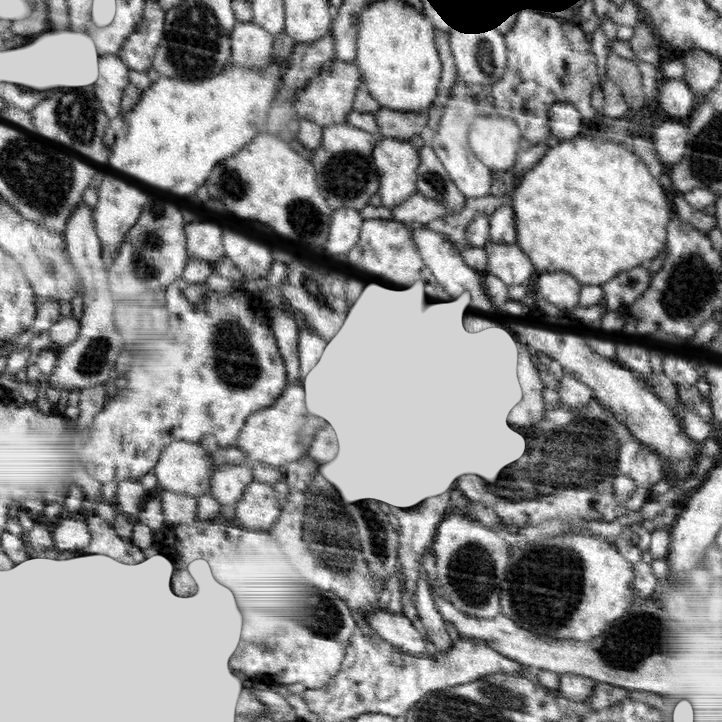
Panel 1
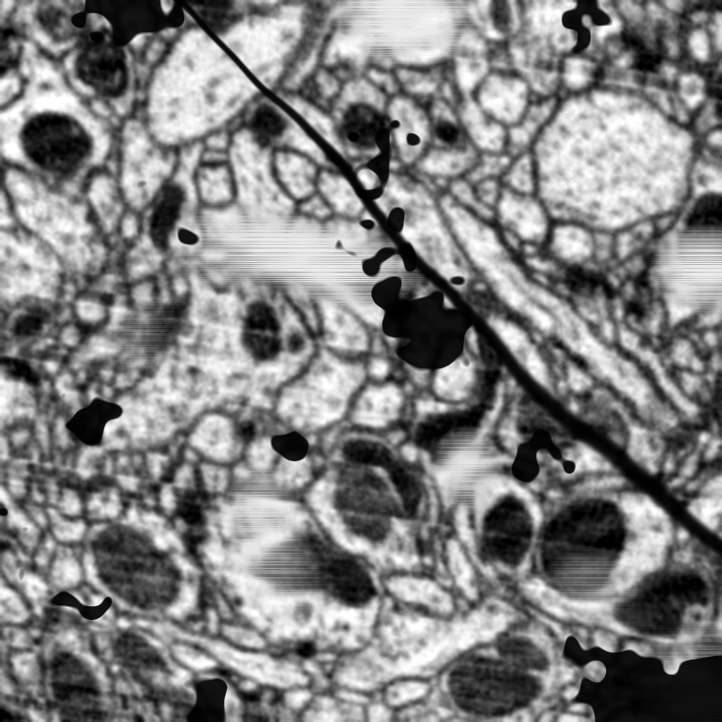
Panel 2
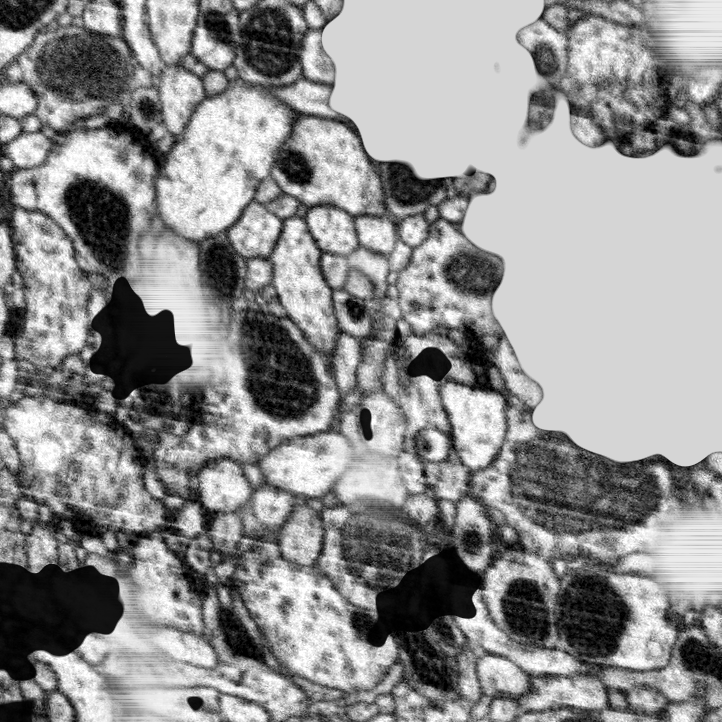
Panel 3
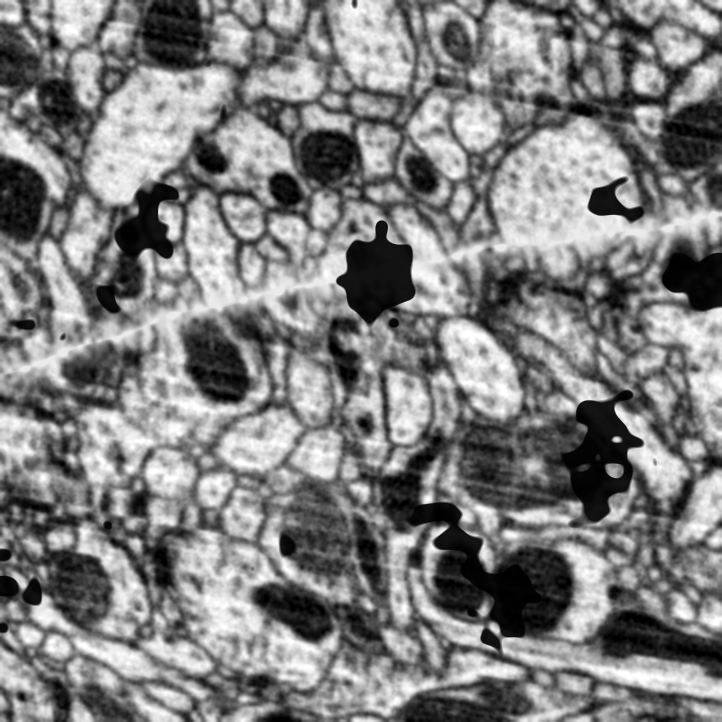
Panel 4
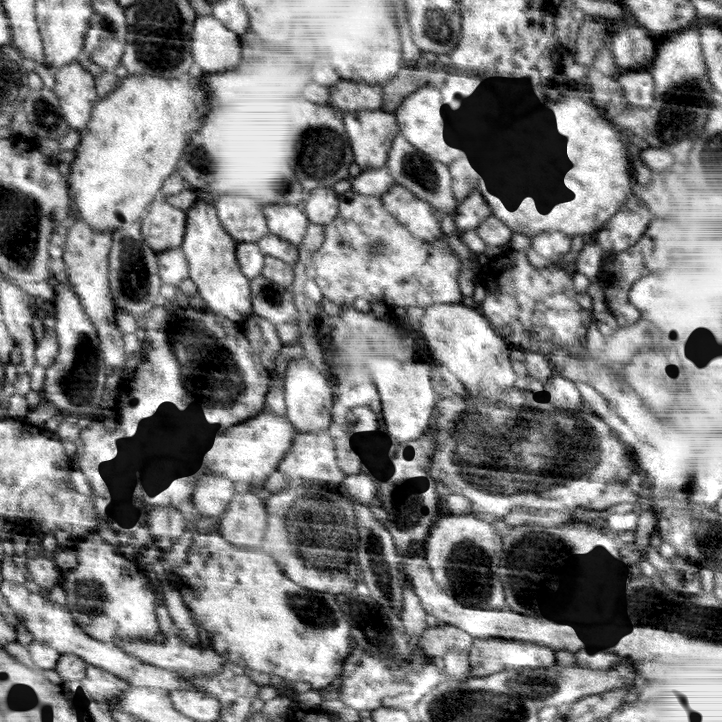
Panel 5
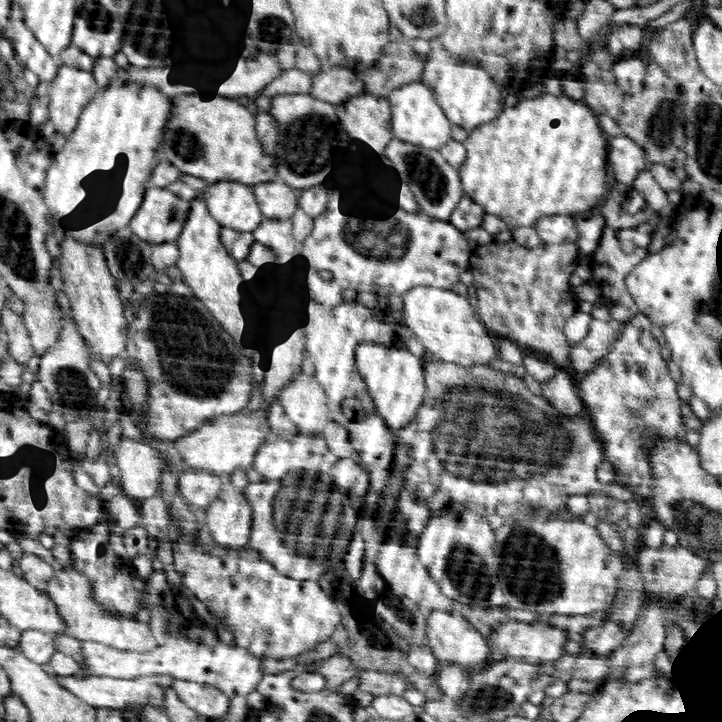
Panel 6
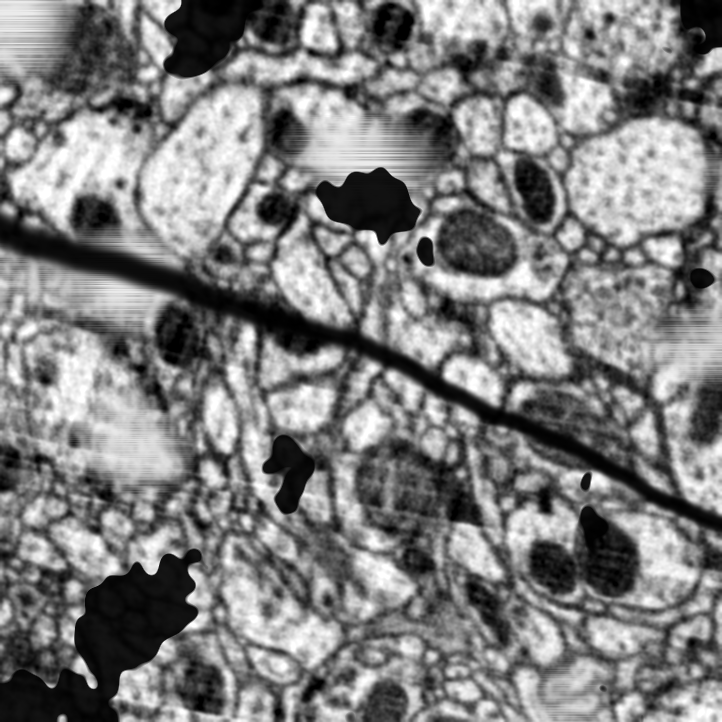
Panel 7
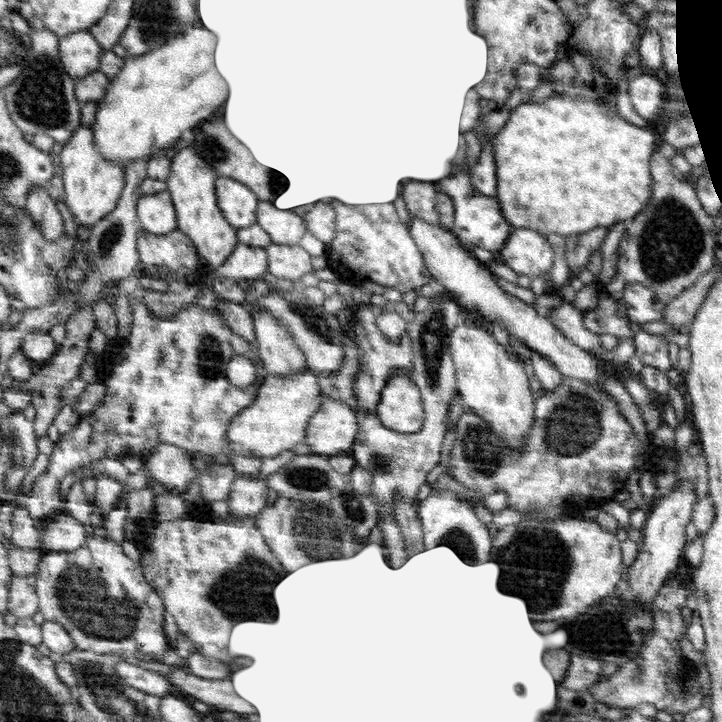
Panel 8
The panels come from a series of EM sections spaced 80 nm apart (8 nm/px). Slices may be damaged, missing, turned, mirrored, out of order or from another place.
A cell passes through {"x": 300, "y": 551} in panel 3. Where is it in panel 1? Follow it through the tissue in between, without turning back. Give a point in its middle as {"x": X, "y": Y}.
{"x": 259, "y": 510}

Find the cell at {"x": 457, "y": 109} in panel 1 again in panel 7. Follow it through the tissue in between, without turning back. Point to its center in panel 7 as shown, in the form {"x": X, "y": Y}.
{"x": 528, "y": 126}

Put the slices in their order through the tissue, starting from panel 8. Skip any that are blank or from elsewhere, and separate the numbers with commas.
8, 2, 1, 4, 5, 3, 6, 7

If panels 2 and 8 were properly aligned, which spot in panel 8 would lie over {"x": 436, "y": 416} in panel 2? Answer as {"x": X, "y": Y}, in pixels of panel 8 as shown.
{"x": 382, "y": 443}

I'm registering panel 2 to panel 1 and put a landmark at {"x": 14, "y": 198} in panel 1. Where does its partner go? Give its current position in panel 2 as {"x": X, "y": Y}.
{"x": 35, "y": 176}

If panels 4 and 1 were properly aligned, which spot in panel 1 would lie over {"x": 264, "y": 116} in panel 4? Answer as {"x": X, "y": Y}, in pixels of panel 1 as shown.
{"x": 284, "y": 138}

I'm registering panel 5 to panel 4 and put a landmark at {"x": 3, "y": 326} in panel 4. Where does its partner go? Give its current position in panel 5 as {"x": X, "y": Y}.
{"x": 10, "y": 342}

